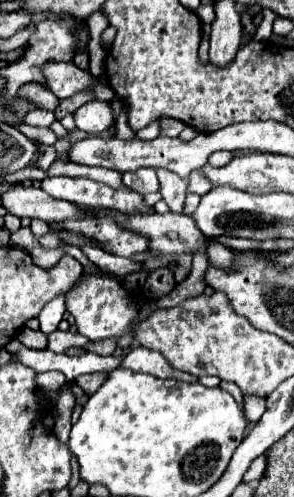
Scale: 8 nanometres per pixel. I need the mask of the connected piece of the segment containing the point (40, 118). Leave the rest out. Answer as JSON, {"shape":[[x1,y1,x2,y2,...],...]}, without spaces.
{"shape":[[32,110,24,118,24,122,30,126,50,126,54,120,56,120,56,116,50,110]]}

